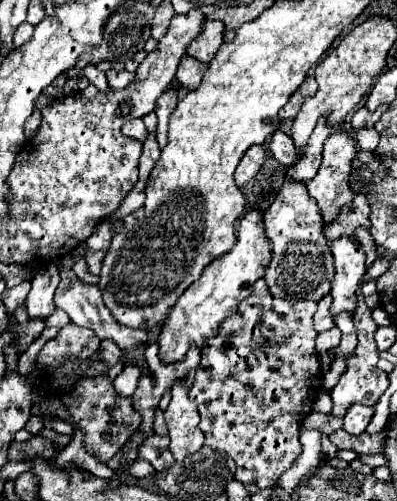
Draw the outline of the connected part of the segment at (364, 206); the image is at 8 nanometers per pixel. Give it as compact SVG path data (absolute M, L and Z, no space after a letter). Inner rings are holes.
M364 193L354 195L354 199L344 205L344 209L340 211L340 215L336 217L336 221L326 221L324 223L324 237L328 243L336 241L336 237L352 237L356 239L356 229L370 229L370 205L368 205L368 197Z

